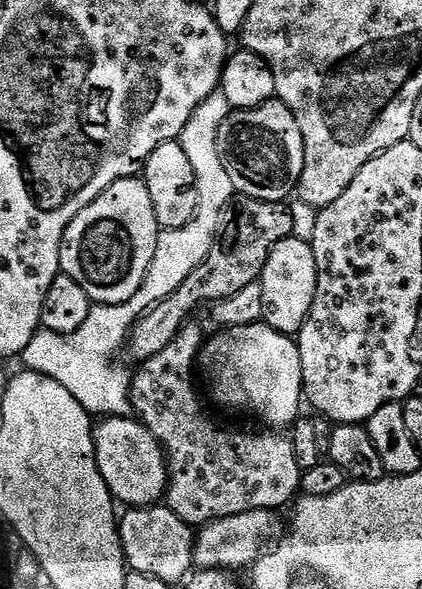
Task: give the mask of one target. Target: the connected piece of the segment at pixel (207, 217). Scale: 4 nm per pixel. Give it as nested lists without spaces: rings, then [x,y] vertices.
[[[222,90],[211,92],[207,100],[195,110],[193,117],[185,125],[178,143],[185,149],[185,154],[193,164],[193,173],[197,177],[197,209],[195,219],[189,221],[181,229],[172,231],[160,230],[157,241],[157,253],[153,253],[153,265],[149,265],[149,273],[145,273],[145,281],[129,301],[117,305],[92,306],[89,317],[77,329],[77,333],[62,335],[52,331],[39,330],[25,345],[21,356],[22,366],[28,371],[49,377],[57,381],[57,385],[65,385],[73,397],[92,417],[110,417],[132,414],[131,380],[132,372],[126,371],[121,364],[115,363],[119,350],[124,350],[128,342],[131,328],[144,313],[163,302],[175,292],[209,257],[209,249],[215,244],[215,235],[219,231],[219,219],[223,211],[236,198],[237,192],[229,173],[225,173],[225,165],[221,165],[221,153],[217,153],[217,133],[227,120],[233,108],[225,101]]]

